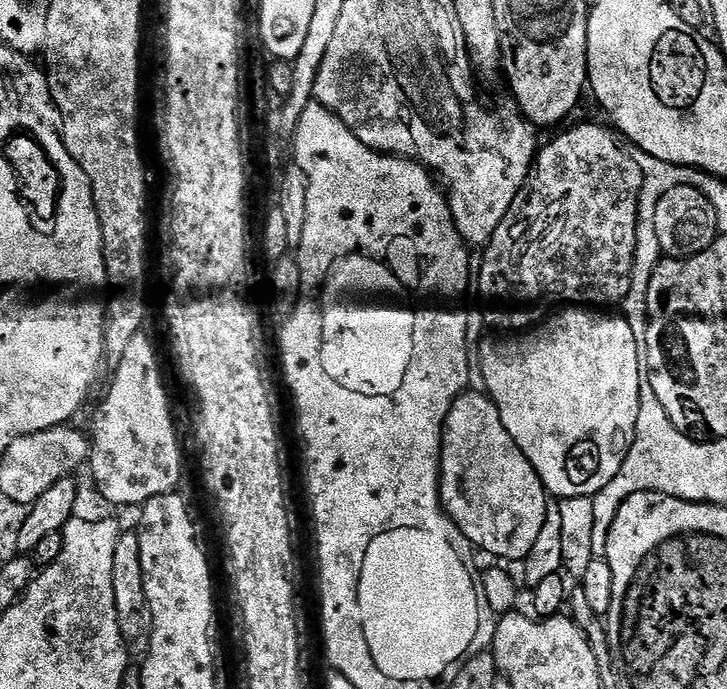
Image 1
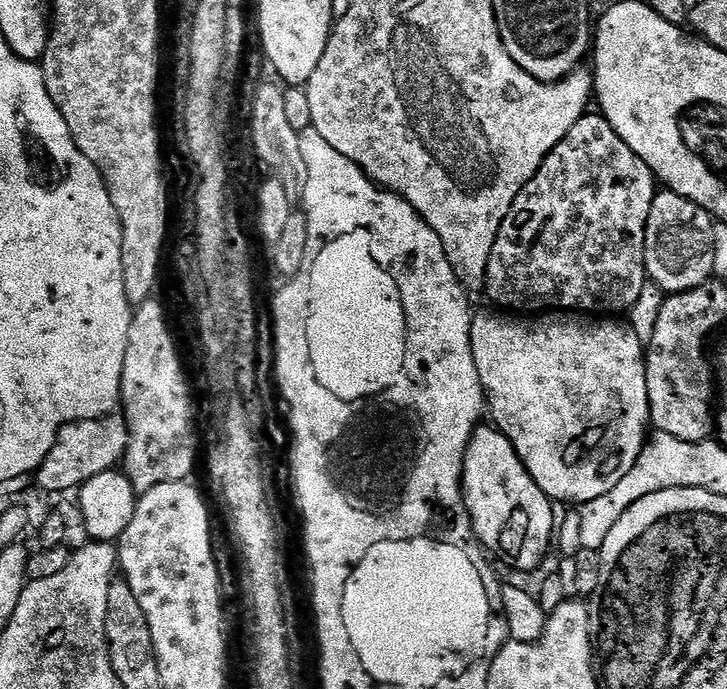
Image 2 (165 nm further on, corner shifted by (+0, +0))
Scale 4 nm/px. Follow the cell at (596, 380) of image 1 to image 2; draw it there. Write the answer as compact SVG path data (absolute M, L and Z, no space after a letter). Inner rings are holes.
M500 310L492 312L477 311L472 317L472 353L474 362L478 366L478 378L484 387L486 408L492 412L491 423L500 429L500 432L514 446L520 461L526 466L526 470L534 478L534 482L553 502L569 500L569 505L579 506L590 502L594 498L602 498L638 462L640 452L644 449L646 437L650 432L650 417L648 415L648 387L646 386L646 348L642 343L642 337L634 334L631 323L620 318L597 318L592 314L581 314L567 310L549 310L543 314L532 314L527 318L521 318L516 314L505 314Z

